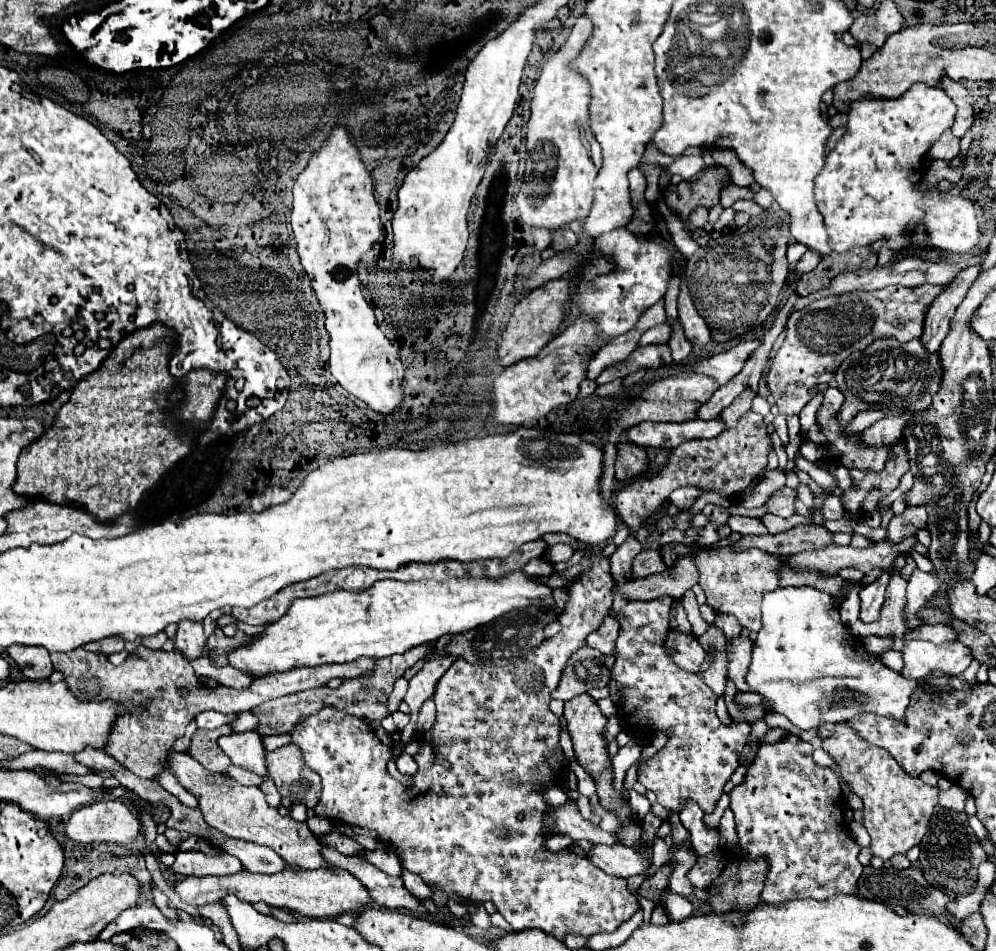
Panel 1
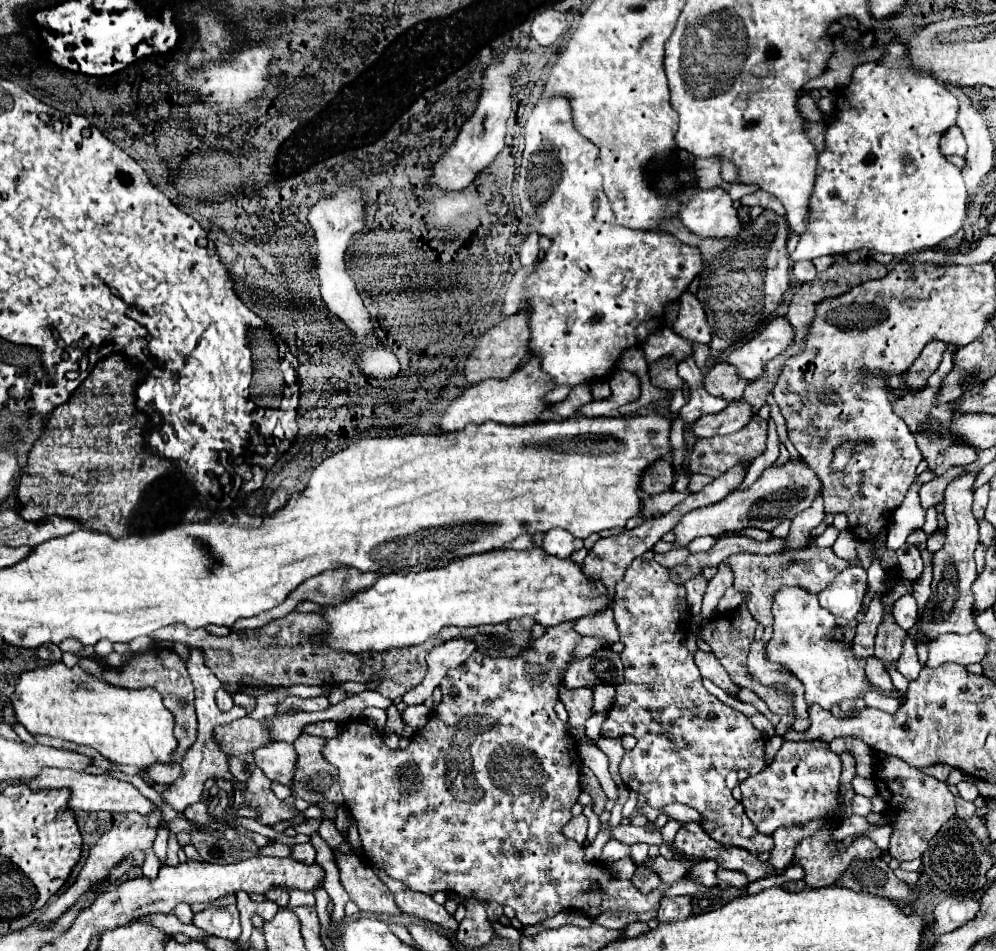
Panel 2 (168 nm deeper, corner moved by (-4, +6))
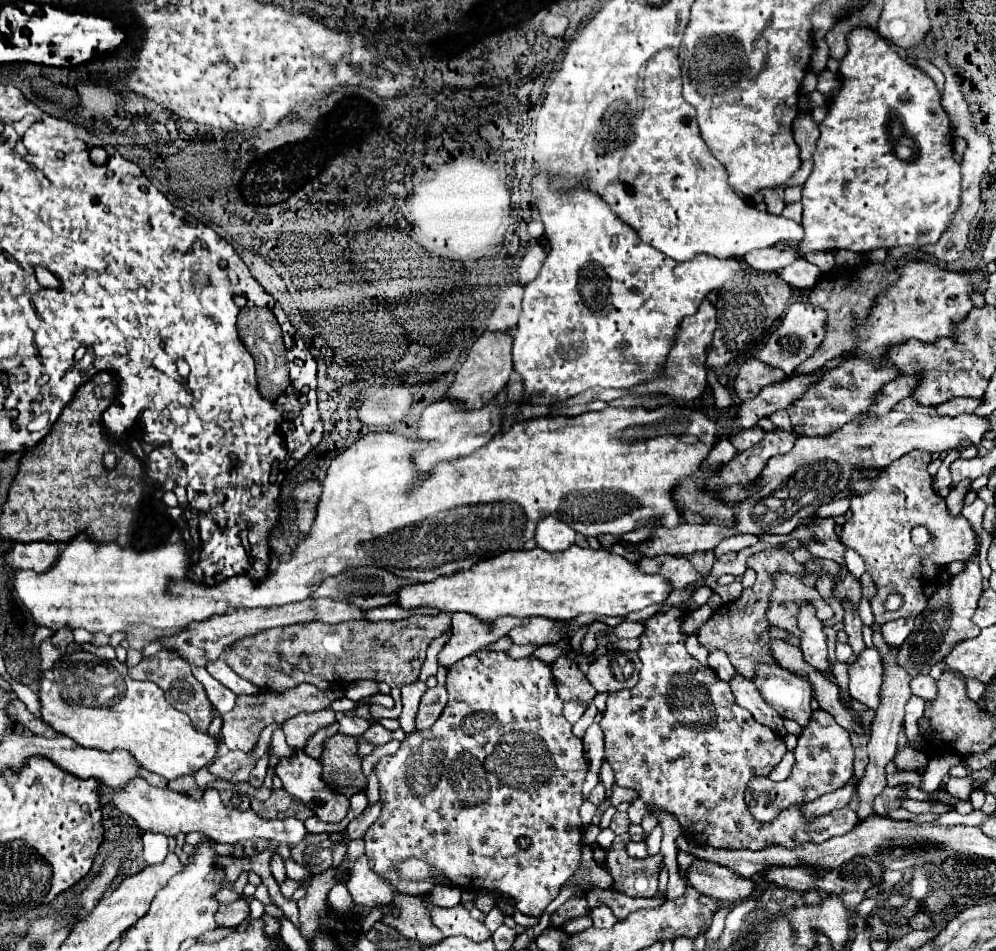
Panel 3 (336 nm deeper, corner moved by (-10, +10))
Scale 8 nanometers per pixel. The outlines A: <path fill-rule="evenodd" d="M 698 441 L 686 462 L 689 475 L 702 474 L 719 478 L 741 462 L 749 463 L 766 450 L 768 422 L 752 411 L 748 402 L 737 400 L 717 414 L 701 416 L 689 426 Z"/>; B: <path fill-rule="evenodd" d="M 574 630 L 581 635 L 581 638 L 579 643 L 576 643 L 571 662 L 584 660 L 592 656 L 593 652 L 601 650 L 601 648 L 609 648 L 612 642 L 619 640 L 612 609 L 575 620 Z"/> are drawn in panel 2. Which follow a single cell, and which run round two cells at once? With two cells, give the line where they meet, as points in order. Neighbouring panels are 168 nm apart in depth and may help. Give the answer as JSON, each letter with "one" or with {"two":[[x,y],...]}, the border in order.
{"A":{"two":[[756,414],[737,431],[700,437],[698,439]]},"B":{"two":[[581,636],[596,635],[603,637],[610,643]]}}

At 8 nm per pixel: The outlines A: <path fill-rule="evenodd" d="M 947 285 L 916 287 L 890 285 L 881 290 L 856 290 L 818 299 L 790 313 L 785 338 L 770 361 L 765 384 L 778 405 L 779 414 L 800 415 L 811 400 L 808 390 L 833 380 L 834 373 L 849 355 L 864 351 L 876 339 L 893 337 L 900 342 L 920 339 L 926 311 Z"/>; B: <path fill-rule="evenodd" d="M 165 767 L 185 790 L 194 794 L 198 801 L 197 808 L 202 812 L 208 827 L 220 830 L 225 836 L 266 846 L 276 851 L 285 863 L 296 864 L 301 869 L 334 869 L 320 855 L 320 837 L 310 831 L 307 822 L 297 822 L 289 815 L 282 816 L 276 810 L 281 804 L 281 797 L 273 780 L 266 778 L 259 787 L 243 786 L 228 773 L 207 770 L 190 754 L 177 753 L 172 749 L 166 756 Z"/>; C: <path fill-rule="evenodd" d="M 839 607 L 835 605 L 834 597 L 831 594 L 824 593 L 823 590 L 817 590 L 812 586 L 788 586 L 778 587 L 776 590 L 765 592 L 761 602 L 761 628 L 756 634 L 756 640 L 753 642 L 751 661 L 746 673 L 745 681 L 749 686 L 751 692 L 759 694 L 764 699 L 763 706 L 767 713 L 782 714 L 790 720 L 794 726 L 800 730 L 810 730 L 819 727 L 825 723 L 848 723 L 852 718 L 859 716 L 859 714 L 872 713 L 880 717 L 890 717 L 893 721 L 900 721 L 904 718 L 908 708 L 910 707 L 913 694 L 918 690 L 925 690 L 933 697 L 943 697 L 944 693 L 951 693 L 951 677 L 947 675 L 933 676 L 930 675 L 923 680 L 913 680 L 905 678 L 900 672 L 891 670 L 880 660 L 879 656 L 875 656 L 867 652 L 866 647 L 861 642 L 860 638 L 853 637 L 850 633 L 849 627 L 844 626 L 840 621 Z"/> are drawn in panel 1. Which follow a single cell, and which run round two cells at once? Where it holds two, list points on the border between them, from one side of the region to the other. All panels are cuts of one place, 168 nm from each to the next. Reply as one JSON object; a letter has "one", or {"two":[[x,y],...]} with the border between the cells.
{"A":"one","B":{"two":[[259,786],[267,802],[276,808]]},"C":"one"}

